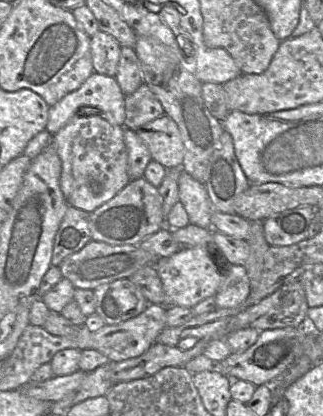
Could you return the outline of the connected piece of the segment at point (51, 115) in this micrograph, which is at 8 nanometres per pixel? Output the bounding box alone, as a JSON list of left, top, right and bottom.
[46,72,125,135]

